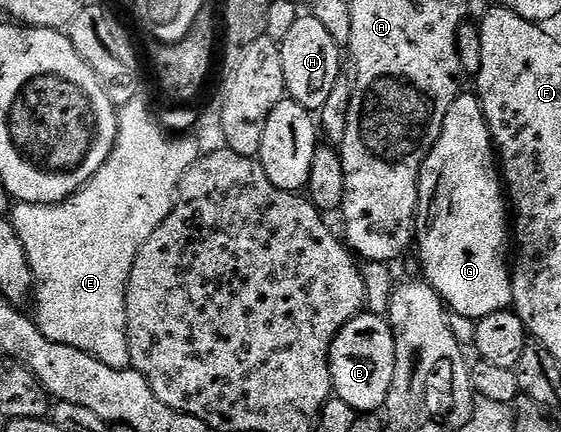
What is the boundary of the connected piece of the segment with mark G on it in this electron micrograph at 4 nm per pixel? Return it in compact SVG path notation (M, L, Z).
M463 91L455 98L454 103L449 107L449 111L445 115L445 123L441 127L441 135L437 139L435 146L429 151L429 155L421 167L419 206L415 212L415 245L417 250L419 249L419 261L423 264L424 274L422 273L422 276L427 284L432 285L439 292L439 298L443 300L443 304L447 306L452 314L459 317L478 319L488 317L494 313L502 313L511 305L512 270L509 268L509 253L507 257L507 245L509 249L509 209L505 204L505 189L501 184L501 169L497 164L495 143L491 139L491 132L485 119L485 111L474 92L467 93L467 91Z

